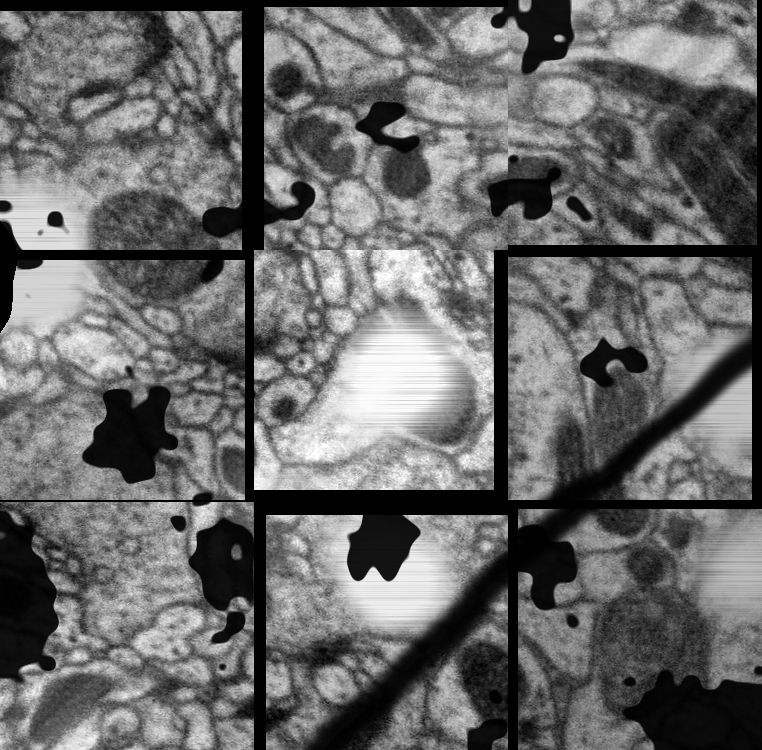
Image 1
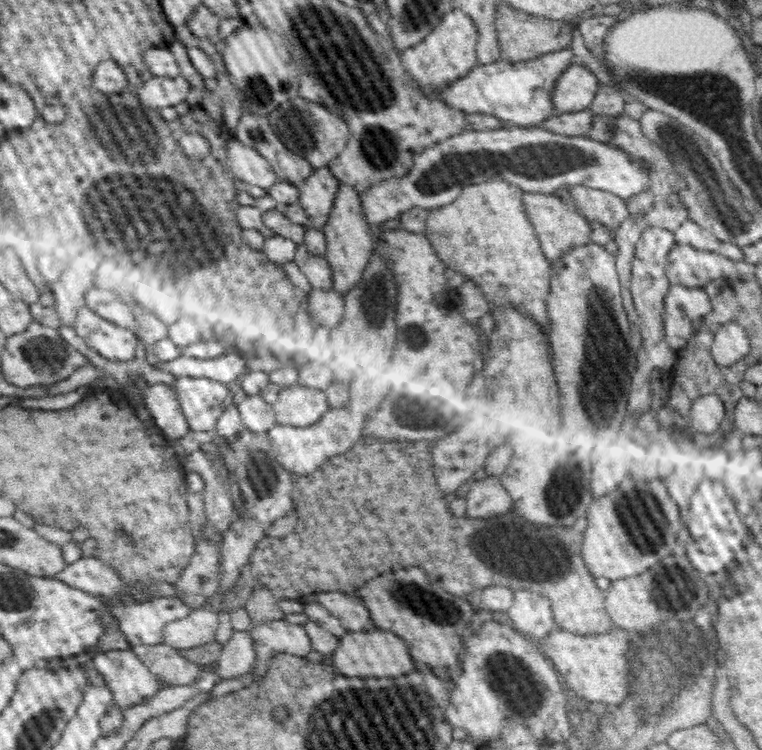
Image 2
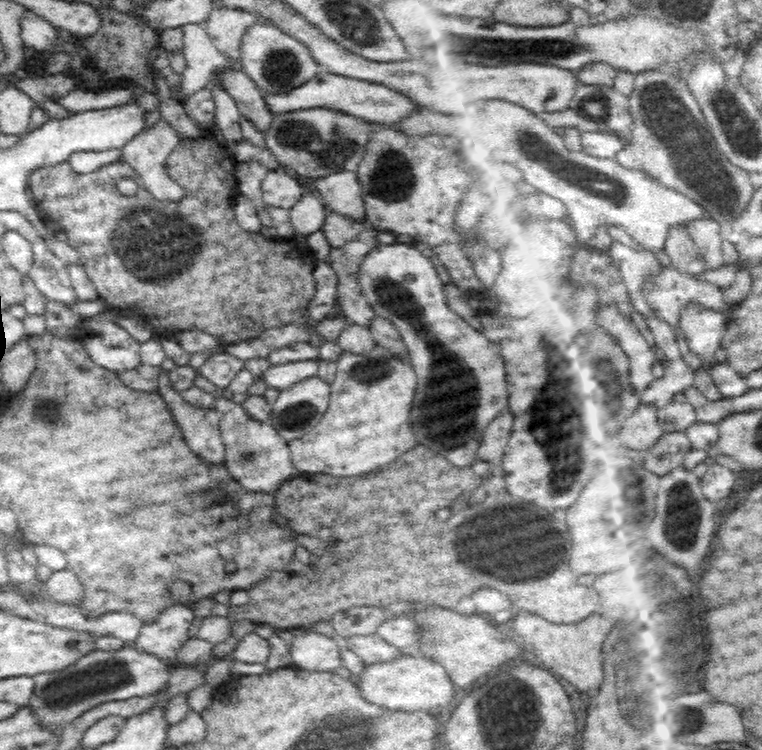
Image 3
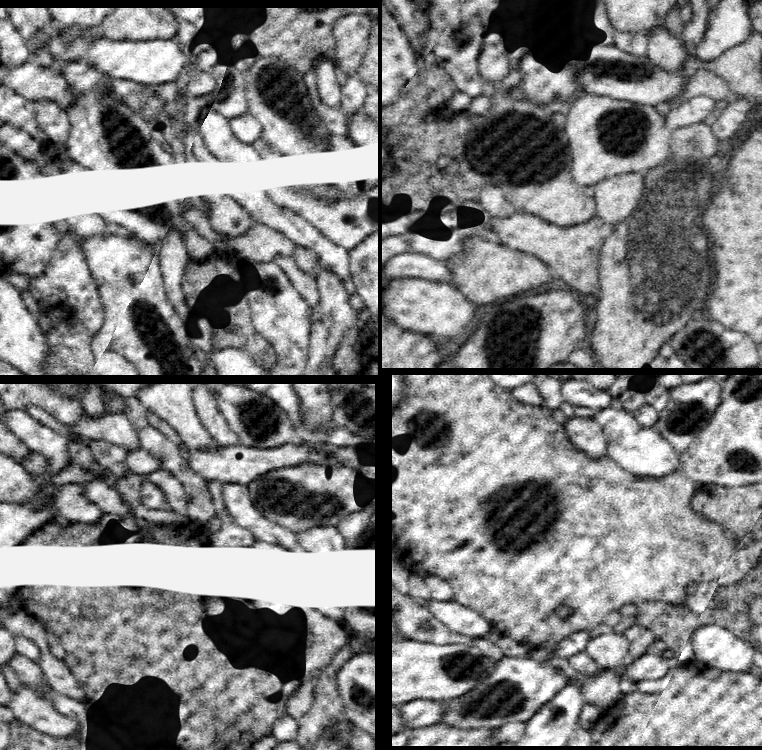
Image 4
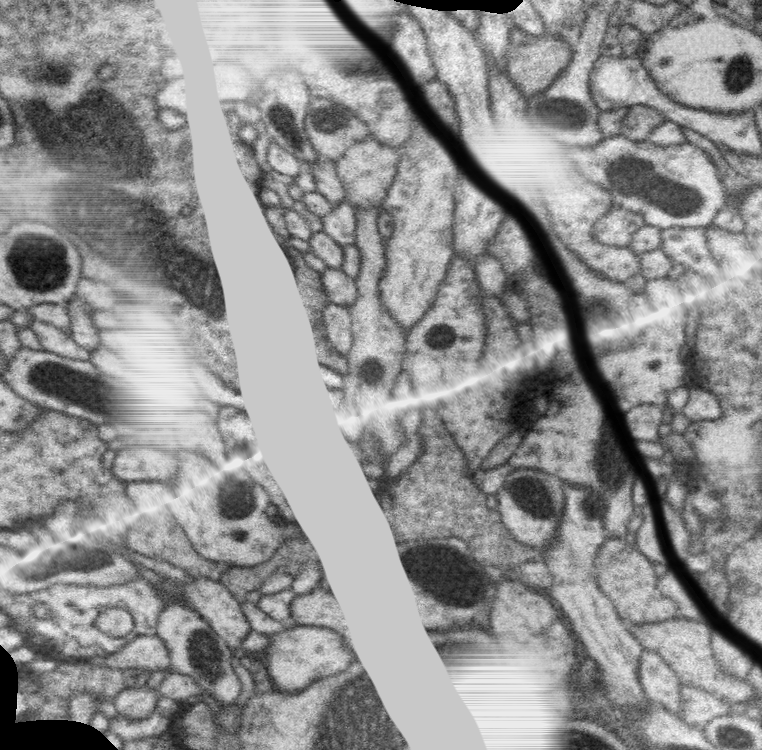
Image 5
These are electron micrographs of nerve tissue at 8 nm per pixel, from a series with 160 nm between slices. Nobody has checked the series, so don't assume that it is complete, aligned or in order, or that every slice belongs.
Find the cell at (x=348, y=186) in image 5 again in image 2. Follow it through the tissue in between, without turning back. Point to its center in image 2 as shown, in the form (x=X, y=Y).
(x=350, y=239)

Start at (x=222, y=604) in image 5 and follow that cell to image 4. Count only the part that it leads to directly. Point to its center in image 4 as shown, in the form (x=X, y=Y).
(x=712, y=645)

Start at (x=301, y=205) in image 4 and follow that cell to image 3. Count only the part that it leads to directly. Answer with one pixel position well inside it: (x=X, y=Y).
(x=596, y=191)

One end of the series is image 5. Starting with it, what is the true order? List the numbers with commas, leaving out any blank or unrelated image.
5, 2, 1, 3, 4

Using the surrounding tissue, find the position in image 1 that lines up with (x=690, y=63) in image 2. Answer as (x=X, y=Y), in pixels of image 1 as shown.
(x=707, y=74)

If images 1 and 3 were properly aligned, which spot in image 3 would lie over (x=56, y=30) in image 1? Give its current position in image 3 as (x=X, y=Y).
(x=70, y=30)

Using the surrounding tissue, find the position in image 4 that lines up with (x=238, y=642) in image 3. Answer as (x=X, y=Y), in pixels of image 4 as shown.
(x=621, y=664)

